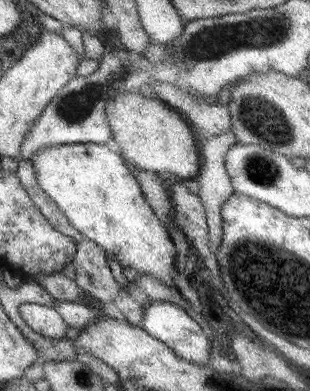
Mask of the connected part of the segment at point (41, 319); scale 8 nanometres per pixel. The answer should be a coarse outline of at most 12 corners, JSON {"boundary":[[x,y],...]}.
{"boundary":[[23,304],[21,324],[45,338],[66,338],[68,325],[52,306]]}

